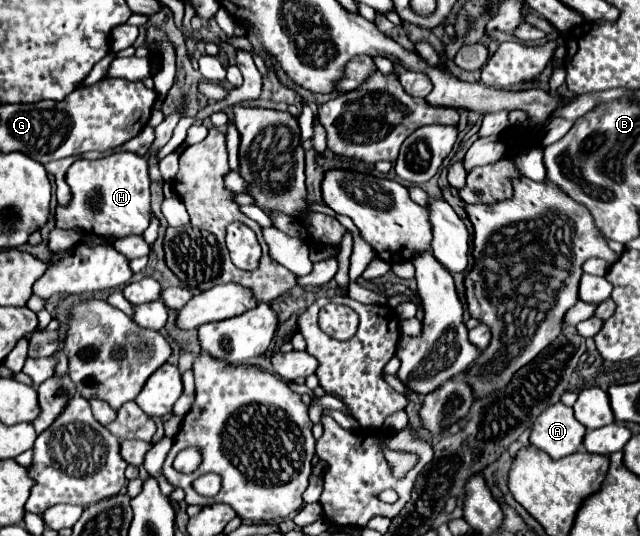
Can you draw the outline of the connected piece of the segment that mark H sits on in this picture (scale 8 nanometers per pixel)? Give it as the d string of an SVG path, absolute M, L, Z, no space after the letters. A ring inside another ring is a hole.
M114 152L100 160L76 160L64 174L72 190L68 206L56 206L54 224L60 230L82 230L98 236L124 238L144 234L150 222L148 162L132 152Z

